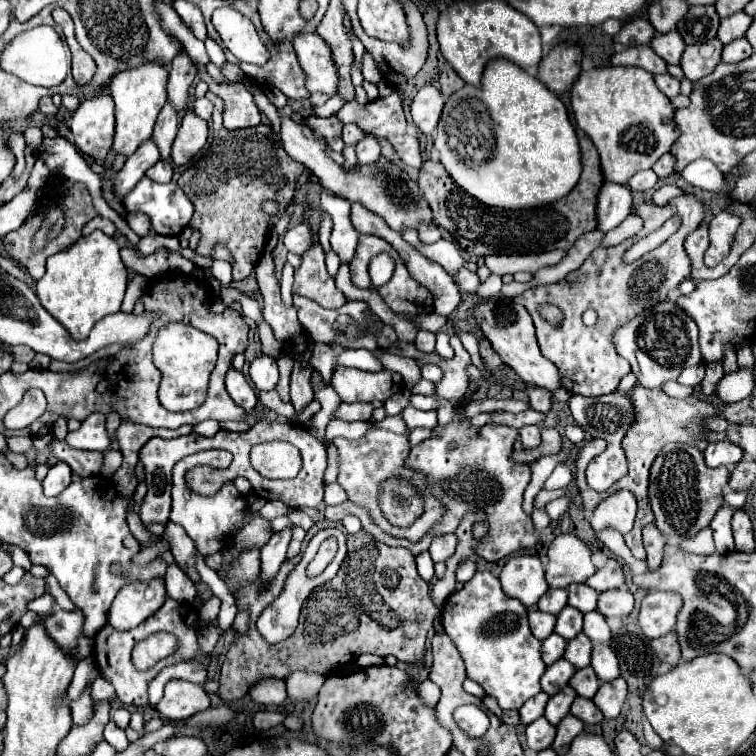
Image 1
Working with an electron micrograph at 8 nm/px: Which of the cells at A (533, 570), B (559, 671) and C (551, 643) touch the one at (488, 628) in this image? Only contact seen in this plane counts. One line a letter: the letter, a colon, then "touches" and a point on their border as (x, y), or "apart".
A: touches (511, 596)
B: touches (540, 678)
C: touches (540, 654)

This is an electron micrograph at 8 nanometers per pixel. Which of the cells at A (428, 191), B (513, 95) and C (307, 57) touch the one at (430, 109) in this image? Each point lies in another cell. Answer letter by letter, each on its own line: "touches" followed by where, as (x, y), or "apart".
A: apart
B: touches (440, 116)
C: apart

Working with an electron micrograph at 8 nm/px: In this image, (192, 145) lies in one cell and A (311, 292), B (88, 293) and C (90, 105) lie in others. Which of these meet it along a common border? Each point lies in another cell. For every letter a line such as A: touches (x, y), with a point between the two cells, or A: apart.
A: apart
B: apart
C: apart

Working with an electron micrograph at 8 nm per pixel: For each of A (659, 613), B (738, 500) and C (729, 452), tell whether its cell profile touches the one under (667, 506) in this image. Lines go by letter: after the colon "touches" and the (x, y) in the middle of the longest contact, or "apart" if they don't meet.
A: apart
B: touches (723, 494)
C: touches (709, 465)

